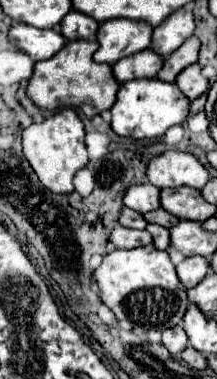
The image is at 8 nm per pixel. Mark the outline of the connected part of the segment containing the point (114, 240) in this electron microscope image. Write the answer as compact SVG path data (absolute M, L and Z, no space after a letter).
M116 226L108 242L114 244L116 248L138 248L138 246L150 246L150 234L146 230L132 230L132 228L122 228Z

